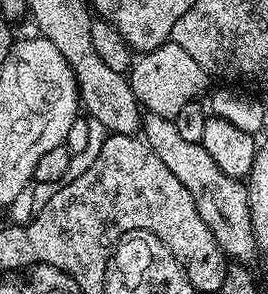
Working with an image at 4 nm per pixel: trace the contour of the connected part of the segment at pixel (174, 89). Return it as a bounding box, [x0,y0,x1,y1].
[129,42,209,120]

